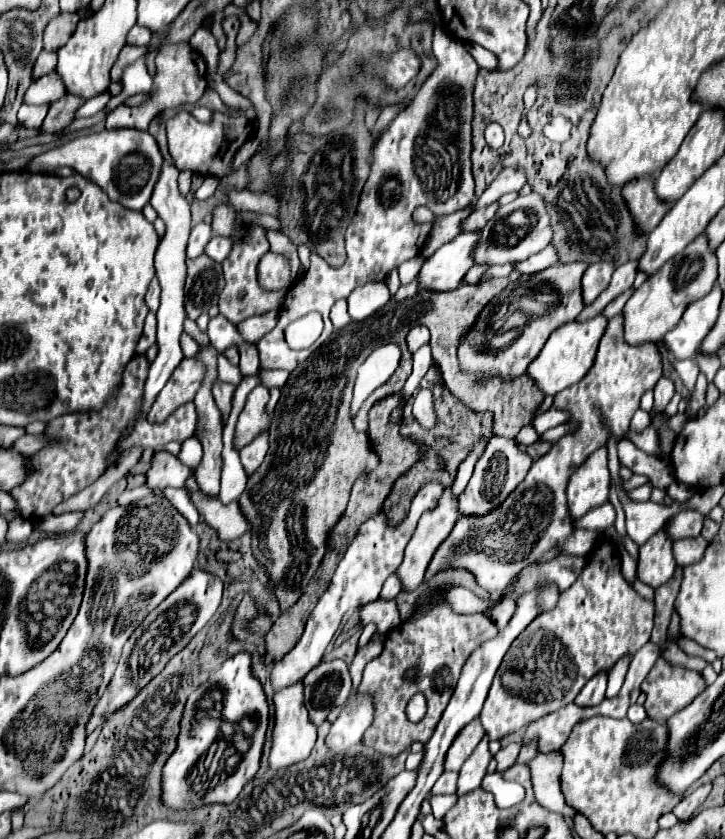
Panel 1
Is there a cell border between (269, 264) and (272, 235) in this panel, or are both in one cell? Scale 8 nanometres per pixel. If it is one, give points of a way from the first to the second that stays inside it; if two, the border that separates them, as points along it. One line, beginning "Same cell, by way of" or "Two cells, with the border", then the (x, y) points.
Two cells, with the border (270, 250), (273, 250), (273, 252), (275, 252), (276, 254), (285, 254), (285, 256), (289, 258), (289, 263), (291, 264), (292, 285)

